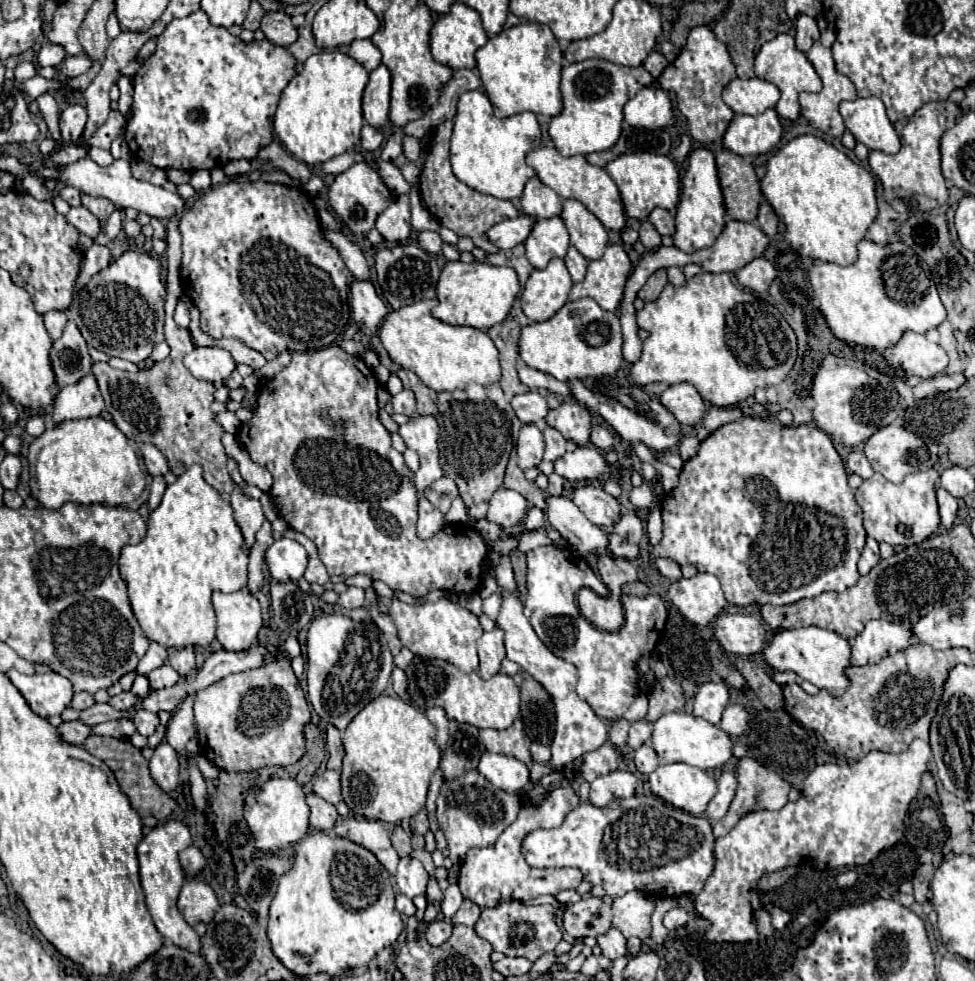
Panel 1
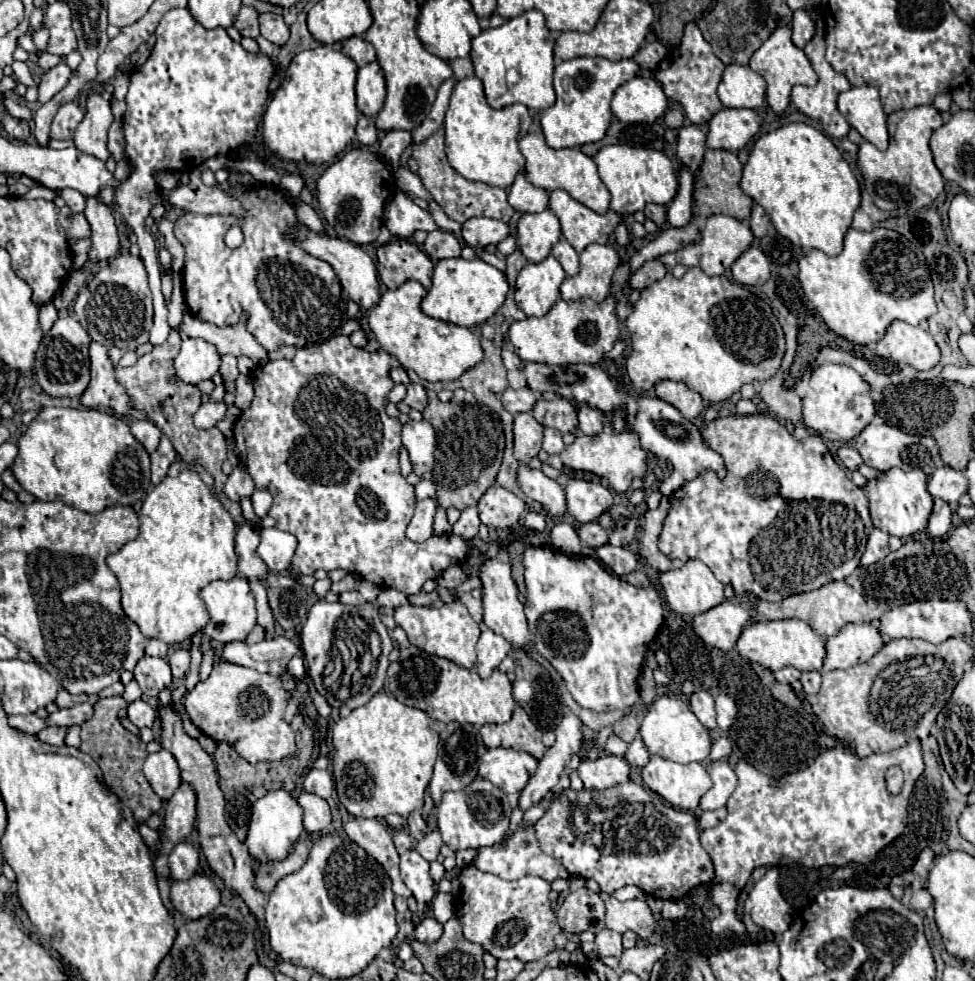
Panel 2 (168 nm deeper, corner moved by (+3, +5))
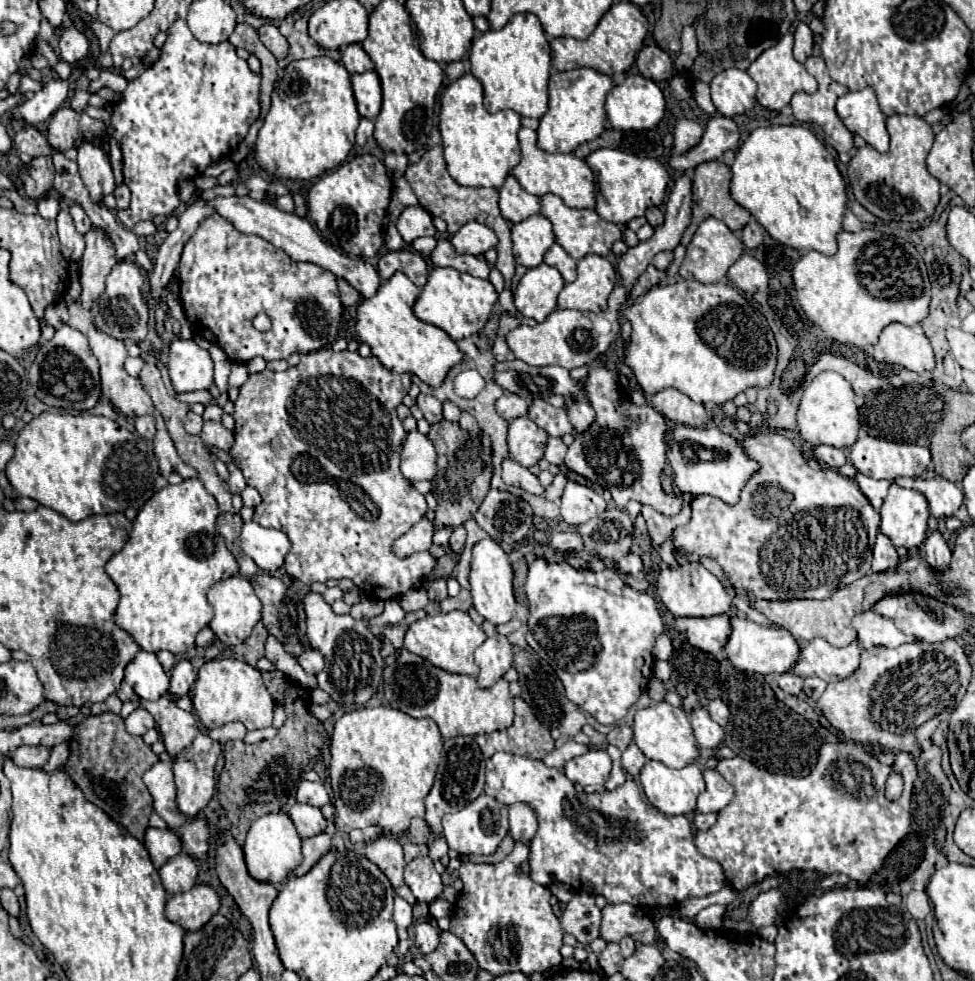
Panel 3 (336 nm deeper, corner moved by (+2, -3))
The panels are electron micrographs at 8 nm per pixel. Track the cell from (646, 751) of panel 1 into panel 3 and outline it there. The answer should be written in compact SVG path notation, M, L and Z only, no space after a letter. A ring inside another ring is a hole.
M631 743L625 751L623 751L623 757L621 757L621 767L631 775L631 777L637 777L643 769L643 765L647 763L647 757L641 753L641 749Z

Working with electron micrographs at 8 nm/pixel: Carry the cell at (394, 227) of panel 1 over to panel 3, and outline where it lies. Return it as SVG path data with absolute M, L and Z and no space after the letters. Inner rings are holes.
M407 207L397 219L397 231L405 243L413 243L417 237L433 237L433 217L423 207Z

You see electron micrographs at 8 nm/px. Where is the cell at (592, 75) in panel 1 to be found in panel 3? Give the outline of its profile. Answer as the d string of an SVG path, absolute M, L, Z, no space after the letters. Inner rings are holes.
M579 67L553 73L549 79L549 111L541 117L537 129L537 145L547 153L573 153L581 143L601 137L607 125L605 99L615 87L613 79L597 69Z

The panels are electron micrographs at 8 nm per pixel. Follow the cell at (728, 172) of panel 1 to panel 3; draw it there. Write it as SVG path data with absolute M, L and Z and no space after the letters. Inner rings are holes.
M709 161L709 163L701 163L695 167L695 173L693 173L693 217L691 217L691 225L685 229L685 237L681 241L683 245L687 245L691 241L697 225L701 221L705 221L705 217L715 217L715 219L723 221L731 231L739 231L747 225L751 213L747 211L747 219L745 219L745 209L731 199L729 185L731 185L729 165L725 165L721 161Z

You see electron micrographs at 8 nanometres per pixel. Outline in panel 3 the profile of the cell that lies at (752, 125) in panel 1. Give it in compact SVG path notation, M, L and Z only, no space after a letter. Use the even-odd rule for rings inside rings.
M715 115L709 119L701 143L681 157L671 157L671 167L687 171L705 161L719 159L725 151L737 149L739 139L741 139L741 133L739 133L737 123L731 117Z

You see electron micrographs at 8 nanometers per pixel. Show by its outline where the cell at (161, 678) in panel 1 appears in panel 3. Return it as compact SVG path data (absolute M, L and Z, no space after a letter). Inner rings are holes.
M139 651L125 669L125 681L141 699L157 701L159 697L169 693L169 677L157 661L155 653Z

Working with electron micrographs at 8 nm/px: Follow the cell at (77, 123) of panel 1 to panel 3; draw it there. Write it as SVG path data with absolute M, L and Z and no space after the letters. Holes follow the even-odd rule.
M61 107L55 111L55 115L49 119L47 125L47 141L51 147L59 151L67 151L71 147L77 147L79 137L79 113L75 113L71 107Z

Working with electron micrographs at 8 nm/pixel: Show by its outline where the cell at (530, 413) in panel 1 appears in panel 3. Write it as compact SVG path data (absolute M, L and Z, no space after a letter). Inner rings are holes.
M505 393L497 401L497 413L505 421L513 421L517 417L523 417L523 415L527 415L527 411L529 411L529 401L525 401L523 397L517 397L515 393Z

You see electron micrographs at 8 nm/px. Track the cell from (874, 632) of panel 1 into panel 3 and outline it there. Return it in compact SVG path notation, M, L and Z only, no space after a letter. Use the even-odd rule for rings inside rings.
M813 639L801 649L801 659L795 665L793 673L799 677L817 675L823 681L843 681L859 669L861 645L853 641L847 647L833 647L825 639Z

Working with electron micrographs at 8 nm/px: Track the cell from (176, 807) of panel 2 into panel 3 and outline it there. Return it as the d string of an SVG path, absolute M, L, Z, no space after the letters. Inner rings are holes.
M199 733L193 741L193 745L183 753L183 757L177 757L173 761L175 771L175 785L177 785L177 809L185 817L195 817L205 805L211 801L215 793L215 779L213 779L213 767L221 753L221 743L213 741L207 733Z

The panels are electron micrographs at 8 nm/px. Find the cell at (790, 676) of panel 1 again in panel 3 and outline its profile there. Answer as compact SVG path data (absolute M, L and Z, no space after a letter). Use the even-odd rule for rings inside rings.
M785 673L779 677L779 687L785 691L785 693L791 695L799 695L801 689L803 689L803 679L793 675L793 673Z

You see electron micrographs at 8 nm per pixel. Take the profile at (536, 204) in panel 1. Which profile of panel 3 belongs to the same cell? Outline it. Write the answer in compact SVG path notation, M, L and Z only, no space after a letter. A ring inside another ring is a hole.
M509 175L503 187L499 189L499 209L507 221L519 223L529 219L531 215L541 213L541 199L527 193L519 185L519 181L513 175Z

